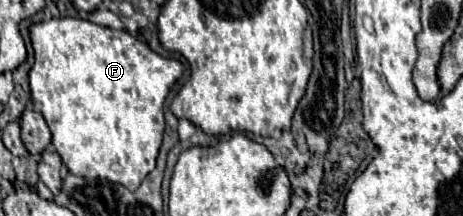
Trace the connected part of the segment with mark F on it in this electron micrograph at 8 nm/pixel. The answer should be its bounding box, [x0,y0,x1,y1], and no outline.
[29,18,183,190]

